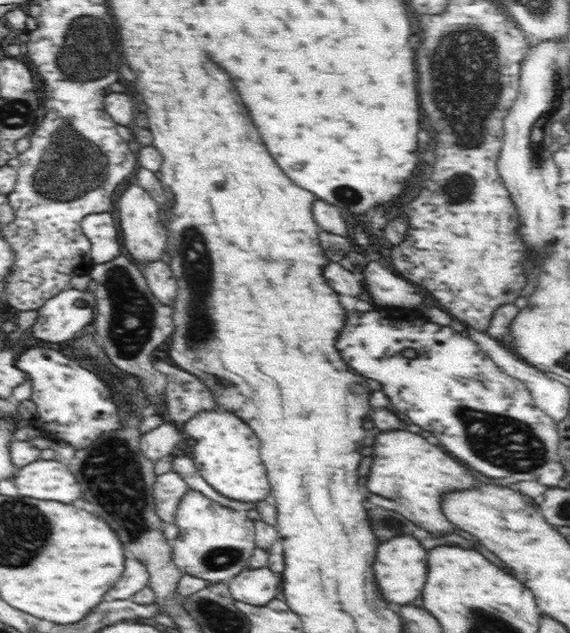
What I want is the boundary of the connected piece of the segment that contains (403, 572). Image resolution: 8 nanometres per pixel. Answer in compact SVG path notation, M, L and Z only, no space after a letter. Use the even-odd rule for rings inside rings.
M411 535L394 536L378 543L373 571L387 602L409 604L423 592L428 574L427 552L428 550L421 546L419 540Z

